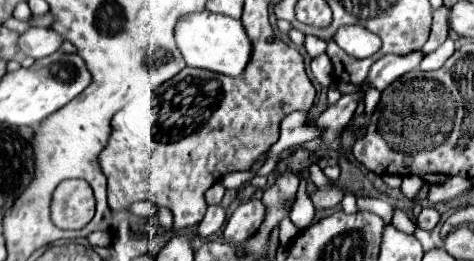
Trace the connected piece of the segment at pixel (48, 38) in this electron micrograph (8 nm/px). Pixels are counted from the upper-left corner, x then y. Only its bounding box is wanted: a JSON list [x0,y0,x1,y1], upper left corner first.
[16,28,62,58]

